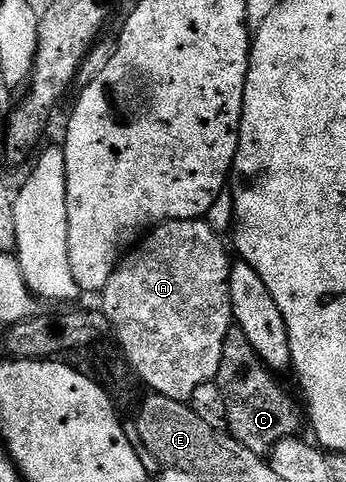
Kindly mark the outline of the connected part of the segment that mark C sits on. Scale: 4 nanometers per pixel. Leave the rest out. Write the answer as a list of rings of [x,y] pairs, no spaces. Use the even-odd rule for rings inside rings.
[[[231,326],[225,333],[225,349],[221,349],[221,369],[218,384],[221,397],[225,397],[227,431],[245,449],[266,456],[277,445],[277,441],[298,436],[299,426],[304,426],[305,411],[299,403],[279,384],[280,376],[271,371],[257,357],[253,345],[245,337],[241,328]]]

